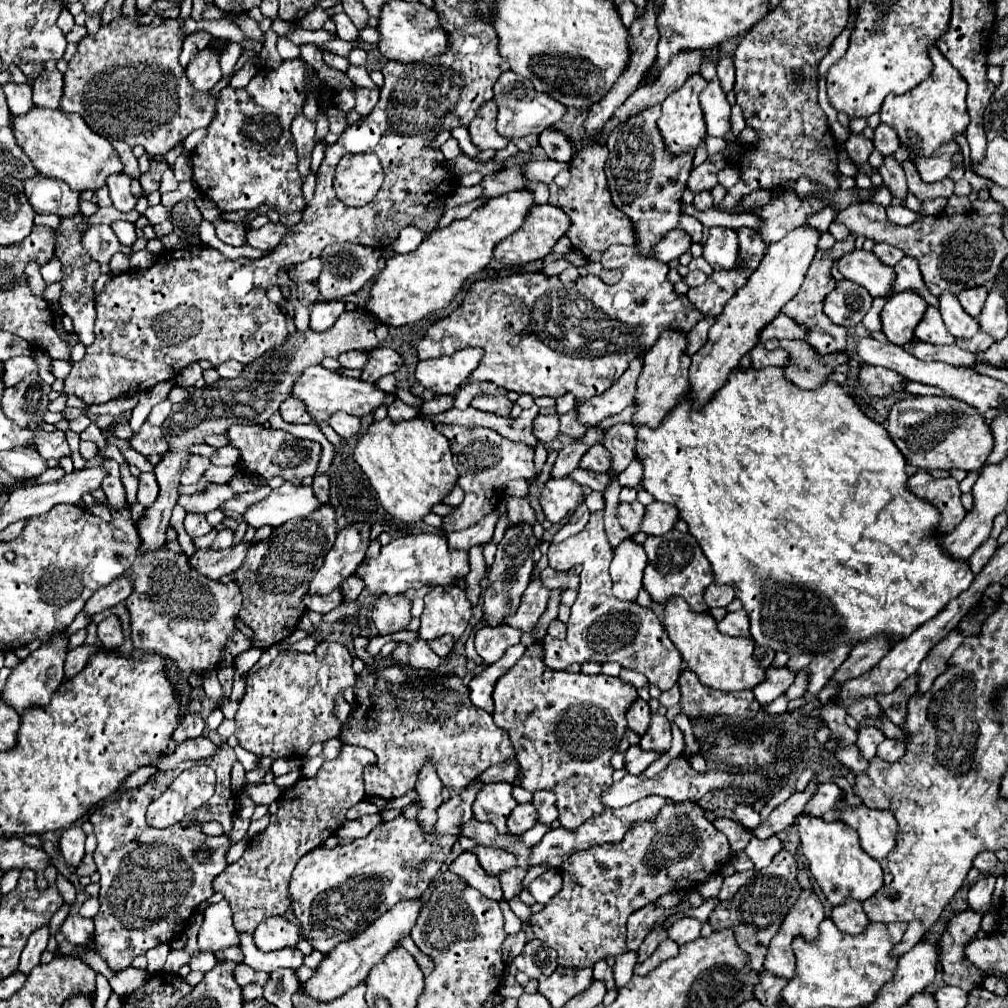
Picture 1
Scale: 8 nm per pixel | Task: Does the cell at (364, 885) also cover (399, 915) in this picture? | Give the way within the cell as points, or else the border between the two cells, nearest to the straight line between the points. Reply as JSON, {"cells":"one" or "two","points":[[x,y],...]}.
{"cells":"two","points":[[324,954],[330,953],[339,943],[360,935],[366,928],[369,928],[369,925],[379,920],[379,917],[382,917],[397,903],[421,897]]}

